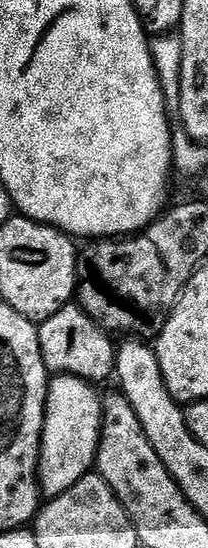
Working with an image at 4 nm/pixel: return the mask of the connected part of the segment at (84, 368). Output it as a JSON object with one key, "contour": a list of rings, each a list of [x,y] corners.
{"contour":[[[77,304],[65,306],[63,310],[56,312],[56,316],[45,318],[38,326],[38,339],[44,364],[51,375],[71,374],[91,384],[99,384],[105,378],[115,377],[115,339]]]}

